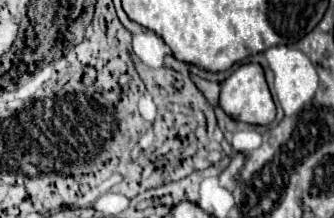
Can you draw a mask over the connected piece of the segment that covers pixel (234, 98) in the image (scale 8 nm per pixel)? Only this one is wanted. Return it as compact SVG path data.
M258 63L240 65L222 83L220 107L236 121L270 125L276 119L276 105L268 89L264 69Z

